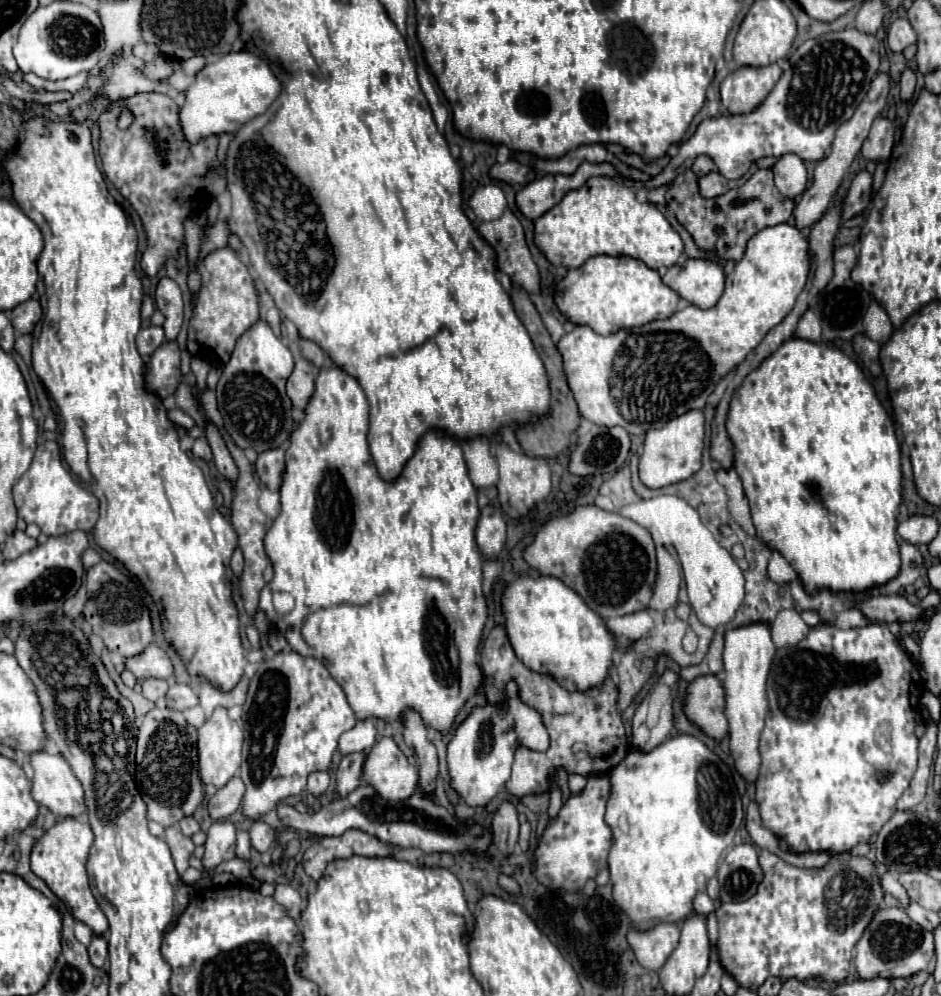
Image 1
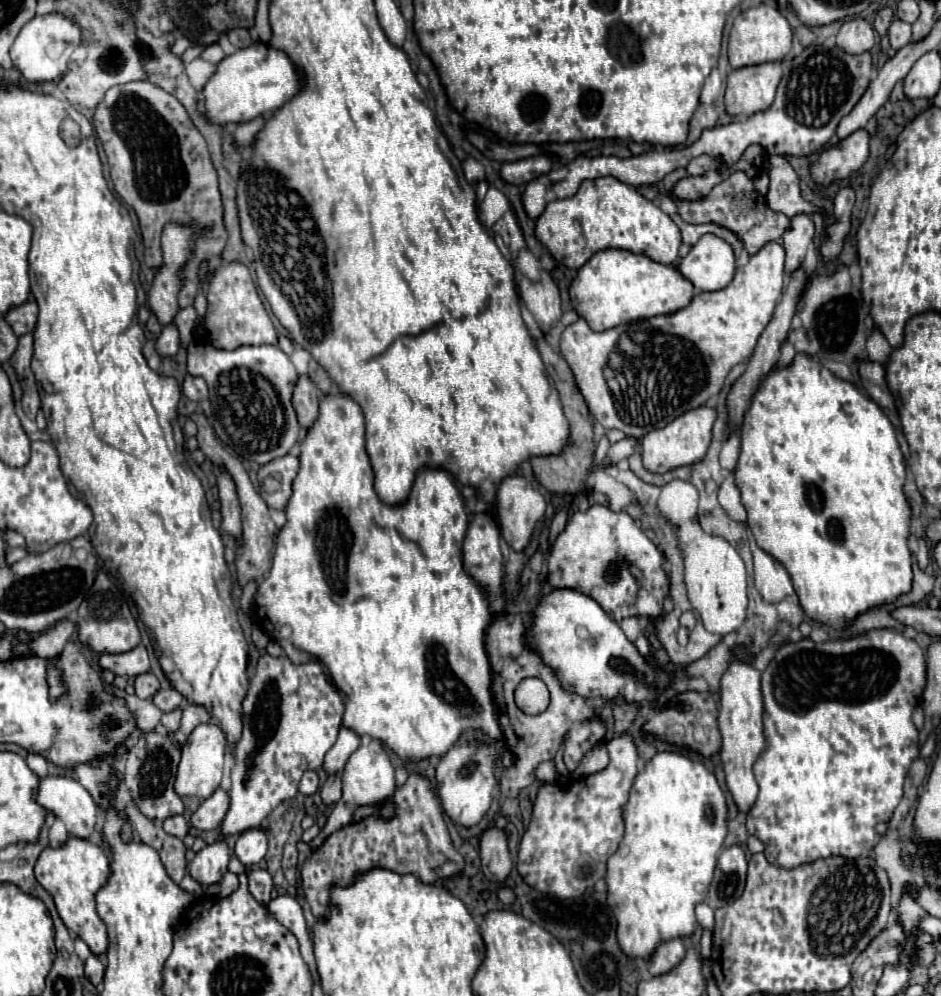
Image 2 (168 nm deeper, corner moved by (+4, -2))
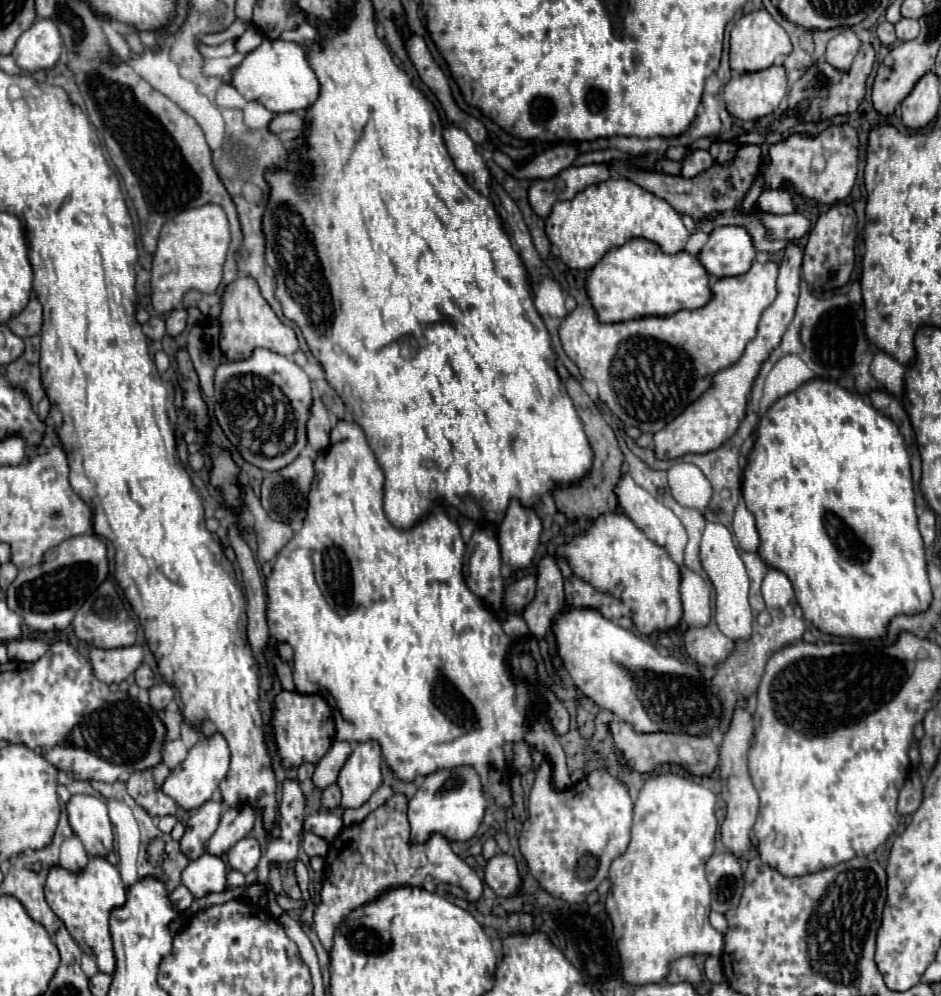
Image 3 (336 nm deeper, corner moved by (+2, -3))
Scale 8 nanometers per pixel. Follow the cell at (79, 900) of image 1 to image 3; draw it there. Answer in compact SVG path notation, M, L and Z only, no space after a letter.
M88 856L88 864L80 872L70 872L62 866L52 866L46 878L44 894L52 912L66 924L70 936L78 942L78 946L92 956L98 970L112 974L114 952L108 932L108 916L112 908L122 906L126 902L126 888L118 868L100 856Z

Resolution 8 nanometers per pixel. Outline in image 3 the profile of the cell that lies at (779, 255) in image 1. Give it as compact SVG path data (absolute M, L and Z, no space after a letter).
M768 260L764 264L760 262L754 262L752 268L742 274L742 276L736 276L736 278L724 278L724 280L718 280L714 282L712 280L712 300L702 306L702 308L696 308L696 310L680 310L676 312L674 316L662 316L662 318L638 318L638 320L626 320L626 322L618 322L618 324L600 324L596 320L596 314L594 314L594 308L592 306L576 306L576 310L572 314L568 314L562 324L560 324L560 342L562 342L562 348L564 352L568 354L568 358L578 366L582 378L586 380L594 380L596 386L598 386L598 396L600 400L612 410L612 414L616 414L624 426L634 426L638 428L640 432L658 432L662 430L668 422L672 422L684 408L688 408L688 404L696 402L710 386L712 386L712 376L732 364L736 364L736 360L740 360L740 356L744 354L744 348L748 342L754 340L756 336L756 328L758 328L758 322L760 322L760 316L764 314L764 310L772 304L772 300L776 298L776 278L778 278L778 262L774 260Z

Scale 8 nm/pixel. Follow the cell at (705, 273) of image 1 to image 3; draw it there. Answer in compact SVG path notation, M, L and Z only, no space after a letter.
M720 226L712 230L698 256L712 278L722 278L748 272L756 250L744 228Z

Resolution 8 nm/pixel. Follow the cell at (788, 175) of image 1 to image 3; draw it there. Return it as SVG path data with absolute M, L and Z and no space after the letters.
M766 188L758 202L756 208L762 212L770 212L770 214L792 214L794 212L794 200L788 188Z

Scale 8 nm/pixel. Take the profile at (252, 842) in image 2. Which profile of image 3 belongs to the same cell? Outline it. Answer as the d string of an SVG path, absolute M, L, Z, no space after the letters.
M248 836L248 838L242 838L230 852L228 852L228 862L234 870L242 872L242 874L248 874L252 872L258 862L260 862L260 844L256 838Z

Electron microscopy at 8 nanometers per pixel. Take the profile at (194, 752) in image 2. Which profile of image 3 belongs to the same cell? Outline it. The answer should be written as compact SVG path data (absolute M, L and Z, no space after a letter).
M218 732L212 736L206 736L204 740L196 742L188 754L188 758L184 762L180 762L170 776L164 782L162 792L166 796L170 796L172 800L176 800L176 804L180 804L186 810L198 808L204 802L208 802L214 794L214 790L218 788L218 784L222 782L222 778L228 772L228 762L230 762L230 752L228 752L228 744L224 740L224 736L220 736Z

